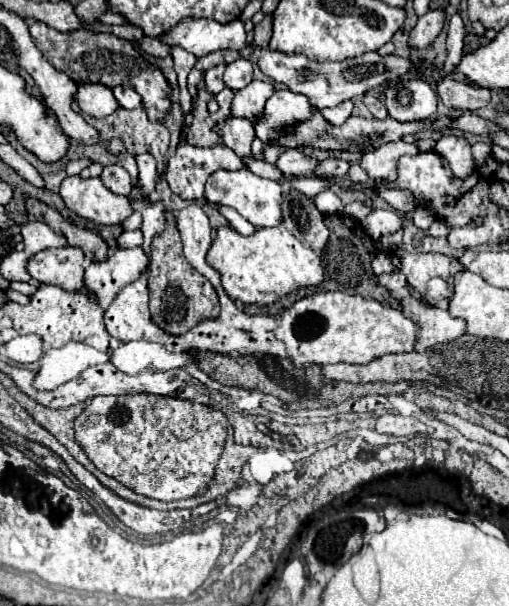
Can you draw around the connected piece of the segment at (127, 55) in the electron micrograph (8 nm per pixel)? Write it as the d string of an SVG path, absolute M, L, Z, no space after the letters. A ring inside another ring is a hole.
M35 22L29 28L29 32L37 48L41 48L45 60L53 64L57 70L67 72L75 82L79 84L99 82L109 88L117 84L133 86L135 92L141 96L151 122L163 122L165 116L171 112L169 82L165 80L163 72L153 62L147 62L129 40L117 38L113 34L97 34L97 38L73 38L71 32L59 32L43 22ZM149 70L151 70L151 76L149 76Z

